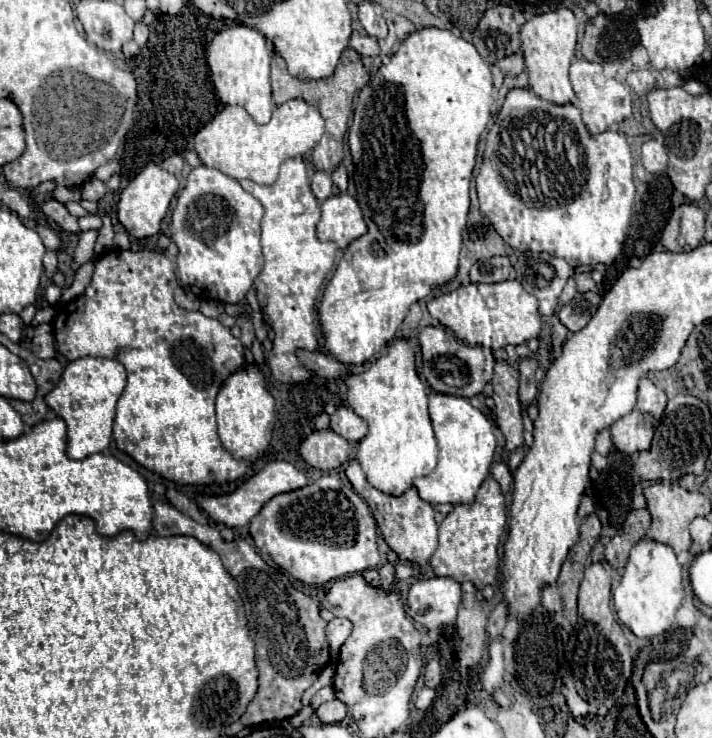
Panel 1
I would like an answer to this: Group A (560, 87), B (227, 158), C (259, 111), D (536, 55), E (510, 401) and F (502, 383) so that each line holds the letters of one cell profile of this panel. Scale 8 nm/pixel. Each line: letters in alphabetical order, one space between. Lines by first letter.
A D
B
C
E F

